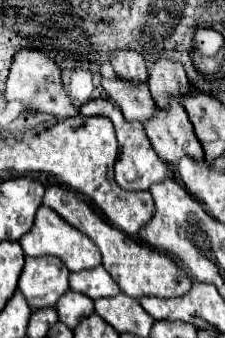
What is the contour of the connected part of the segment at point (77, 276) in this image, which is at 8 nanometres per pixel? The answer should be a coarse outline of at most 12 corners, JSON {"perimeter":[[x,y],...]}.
{"perimeter":[[103,266],[69,276],[69,286],[93,300],[119,294]]}

